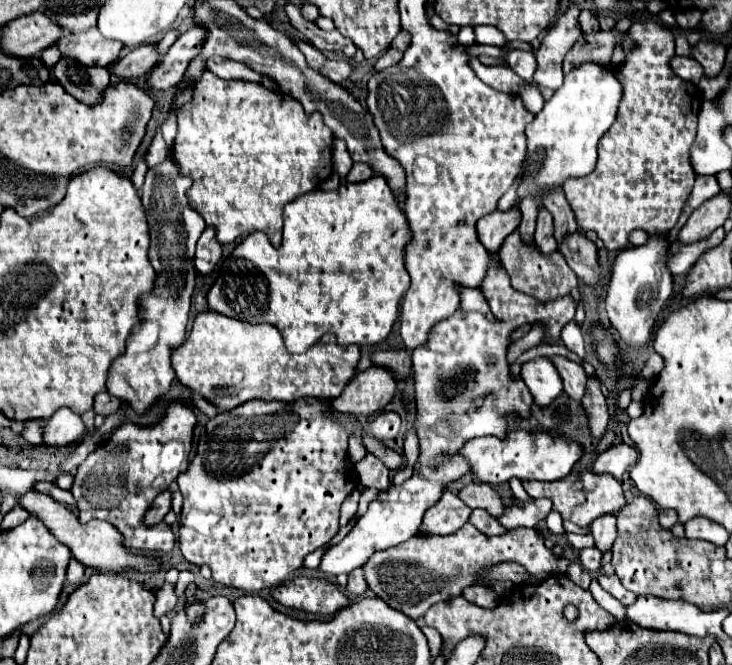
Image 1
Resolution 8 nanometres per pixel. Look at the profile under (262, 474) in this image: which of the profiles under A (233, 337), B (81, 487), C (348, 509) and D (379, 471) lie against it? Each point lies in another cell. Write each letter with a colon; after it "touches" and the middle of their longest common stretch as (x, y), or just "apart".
A: touches (270, 400)
B: touches (184, 470)
C: touches (340, 507)
D: touches (356, 472)

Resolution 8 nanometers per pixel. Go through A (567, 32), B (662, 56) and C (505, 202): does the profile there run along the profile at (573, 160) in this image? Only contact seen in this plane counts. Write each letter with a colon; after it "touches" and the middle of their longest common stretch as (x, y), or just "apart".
A: touches (562, 84)
B: touches (604, 134)
C: touches (518, 186)

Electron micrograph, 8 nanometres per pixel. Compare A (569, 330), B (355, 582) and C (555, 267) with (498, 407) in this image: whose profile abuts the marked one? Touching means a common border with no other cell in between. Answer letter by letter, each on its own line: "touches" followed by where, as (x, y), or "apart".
A: touches (564, 325)
B: touches (354, 569)
C: touches (521, 291)

